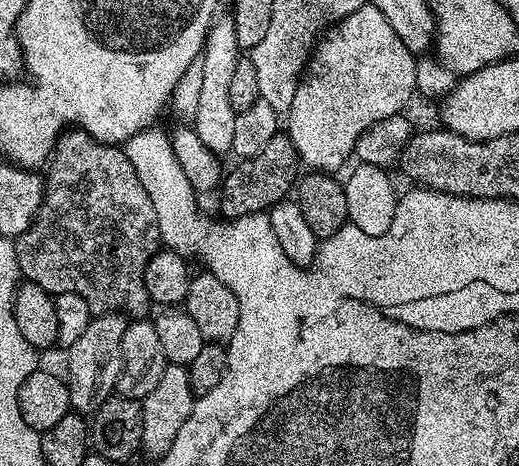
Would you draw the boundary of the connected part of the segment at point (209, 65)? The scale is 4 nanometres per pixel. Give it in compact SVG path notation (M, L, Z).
M218 17L210 27L209 35L205 38L205 48L200 60L203 64L203 85L199 91L199 108L191 119L192 129L196 130L199 140L207 149L218 156L228 155L231 151L231 139L235 133L237 111L231 104L231 80L235 73L237 59L243 51L235 38L235 24L232 17Z

